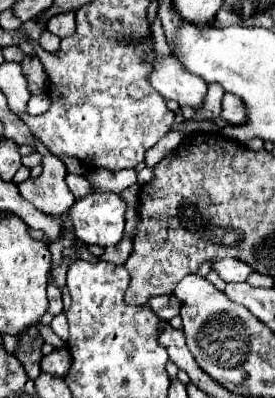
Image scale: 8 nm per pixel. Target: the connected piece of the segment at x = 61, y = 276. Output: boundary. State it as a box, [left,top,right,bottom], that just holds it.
[51,259,73,289]

